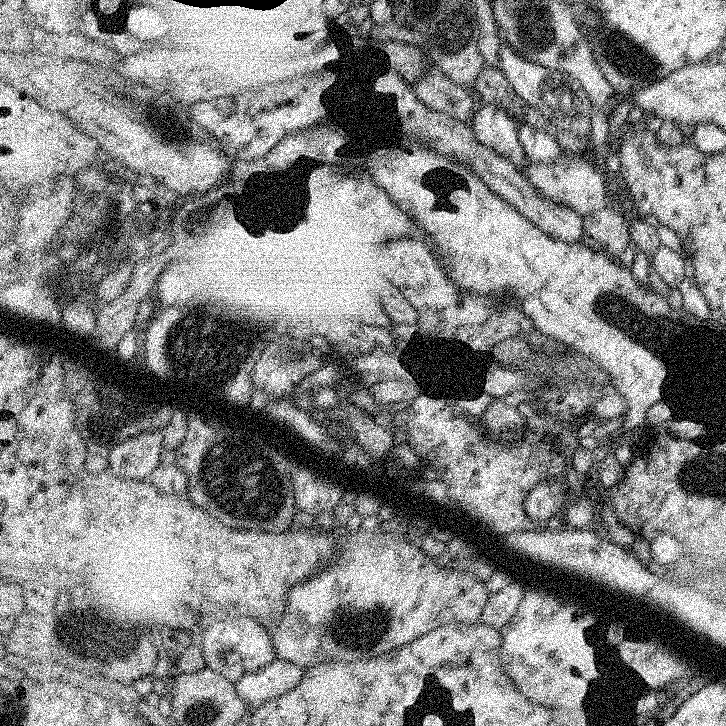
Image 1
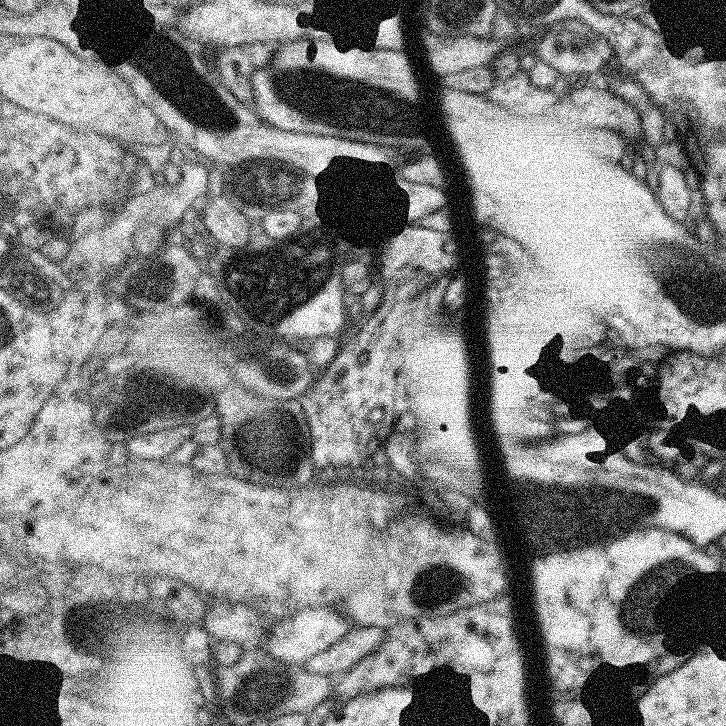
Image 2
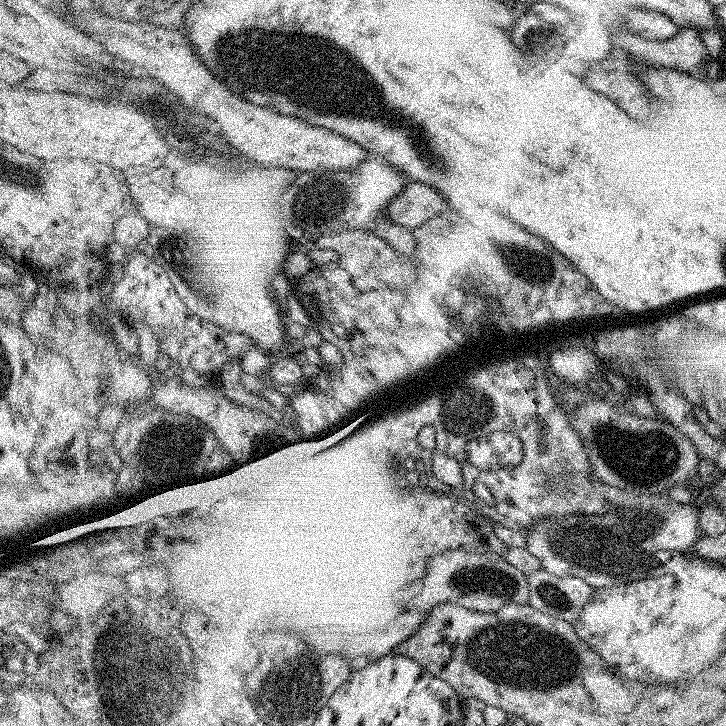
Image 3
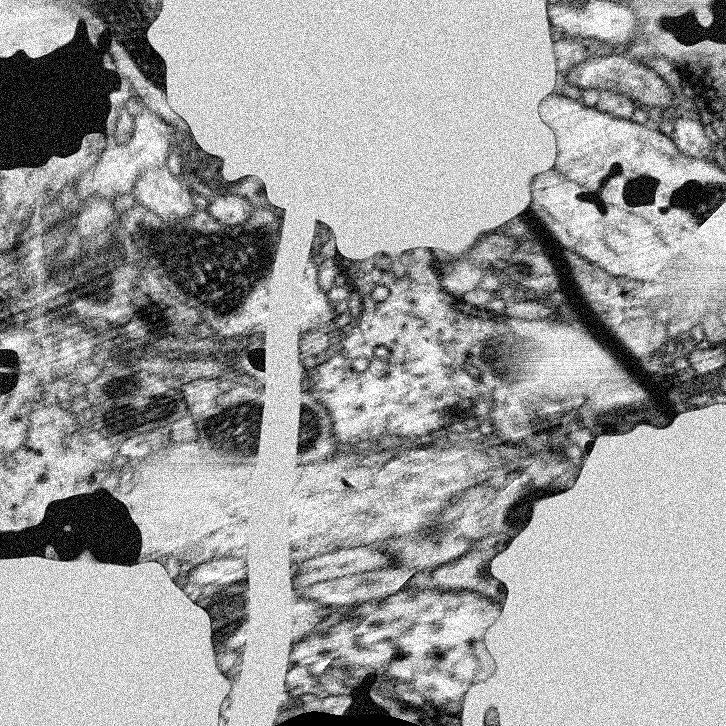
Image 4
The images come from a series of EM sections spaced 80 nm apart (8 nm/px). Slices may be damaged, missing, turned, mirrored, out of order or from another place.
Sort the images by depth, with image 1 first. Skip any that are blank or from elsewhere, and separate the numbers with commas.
1, 2, 4, 3

